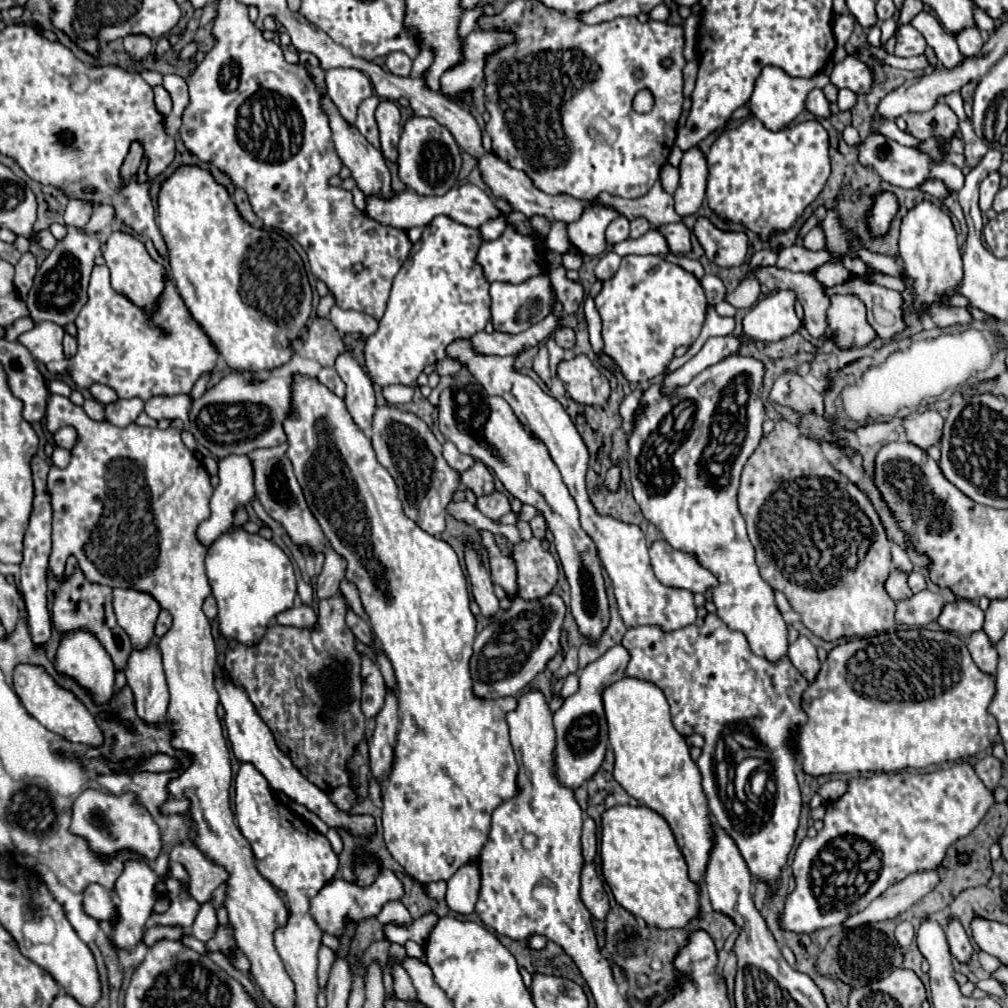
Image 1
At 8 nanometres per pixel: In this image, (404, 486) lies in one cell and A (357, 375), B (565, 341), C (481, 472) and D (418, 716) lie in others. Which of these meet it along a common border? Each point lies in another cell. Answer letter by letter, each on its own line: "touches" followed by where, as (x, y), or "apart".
A: touches (371, 420)
B: apart
C: touches (461, 481)
D: touches (398, 491)

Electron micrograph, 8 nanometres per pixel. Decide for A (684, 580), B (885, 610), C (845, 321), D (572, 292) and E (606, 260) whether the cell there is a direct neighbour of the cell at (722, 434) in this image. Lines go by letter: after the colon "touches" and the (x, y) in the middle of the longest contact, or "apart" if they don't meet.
A: touches (698, 561)
B: touches (745, 521)
C: apart
D: apart
E: apart

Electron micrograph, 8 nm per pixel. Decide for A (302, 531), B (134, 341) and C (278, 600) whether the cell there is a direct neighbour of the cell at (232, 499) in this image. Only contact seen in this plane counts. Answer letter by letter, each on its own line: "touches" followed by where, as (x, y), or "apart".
A: touches (252, 475)
B: apart
C: touches (219, 535)

